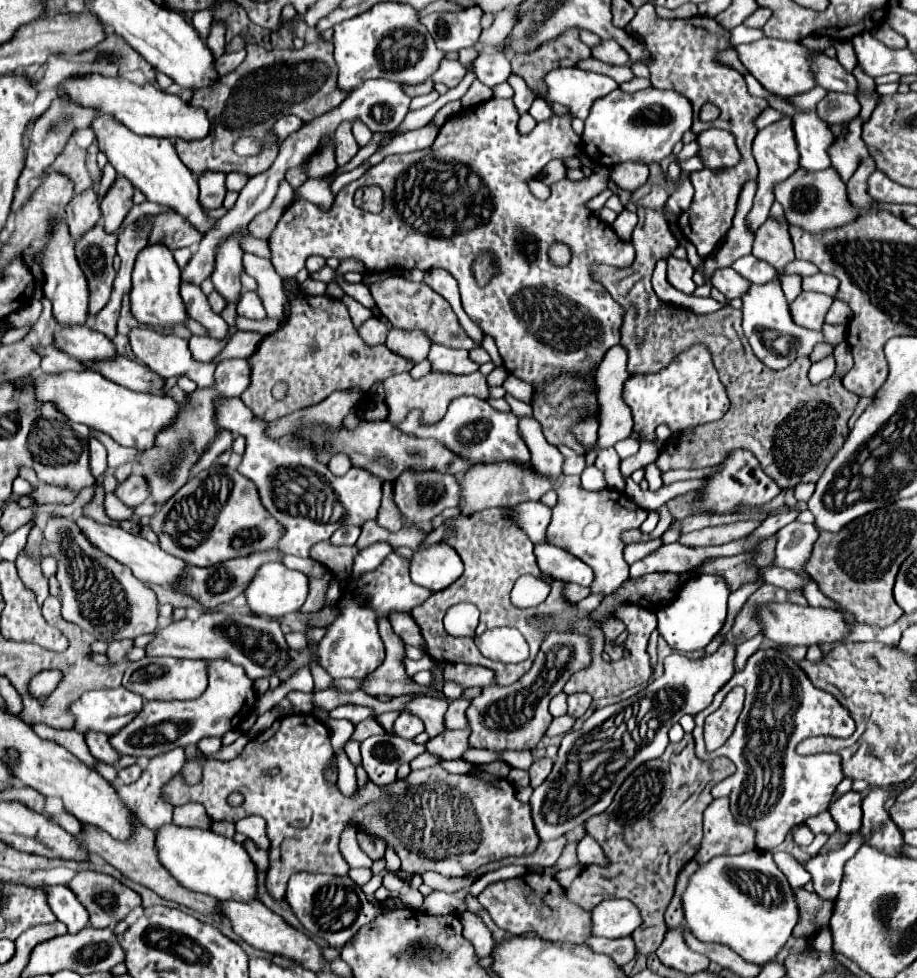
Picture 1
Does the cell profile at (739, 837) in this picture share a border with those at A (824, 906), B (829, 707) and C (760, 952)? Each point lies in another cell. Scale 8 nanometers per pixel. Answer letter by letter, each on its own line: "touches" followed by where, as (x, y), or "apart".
A: apart
B: touches (737, 819)
C: touches (728, 854)

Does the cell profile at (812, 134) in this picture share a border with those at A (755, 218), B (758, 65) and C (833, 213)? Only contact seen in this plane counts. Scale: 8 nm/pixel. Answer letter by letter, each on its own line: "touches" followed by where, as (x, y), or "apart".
A: touches (795, 141)
B: touches (798, 94)
C: touches (814, 170)

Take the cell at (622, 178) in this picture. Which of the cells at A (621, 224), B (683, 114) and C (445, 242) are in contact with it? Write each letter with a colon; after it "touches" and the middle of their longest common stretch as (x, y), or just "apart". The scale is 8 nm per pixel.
A: apart
B: touches (628, 161)
C: touches (608, 173)

